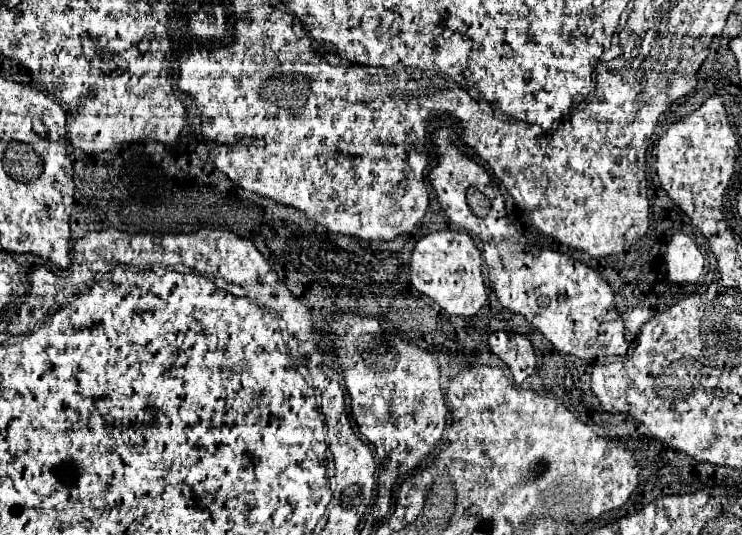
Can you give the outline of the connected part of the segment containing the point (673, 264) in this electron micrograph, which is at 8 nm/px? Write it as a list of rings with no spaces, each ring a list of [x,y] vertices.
[[[681,230],[673,234],[665,250],[667,276],[675,284],[695,284],[703,276],[705,259],[696,242]]]

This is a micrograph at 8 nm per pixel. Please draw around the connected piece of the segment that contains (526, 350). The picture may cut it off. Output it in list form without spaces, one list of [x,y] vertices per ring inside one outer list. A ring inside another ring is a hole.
[[[493,332],[489,336],[489,350],[511,368],[517,384],[521,384],[535,370],[533,346],[521,334],[513,336],[509,332]]]

